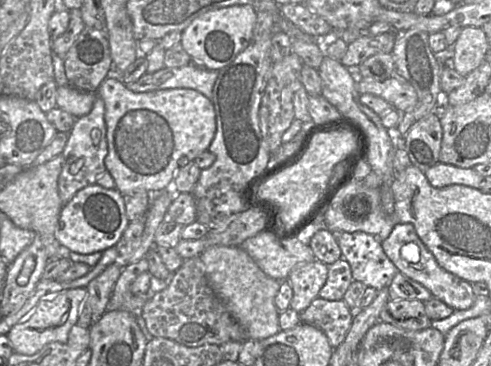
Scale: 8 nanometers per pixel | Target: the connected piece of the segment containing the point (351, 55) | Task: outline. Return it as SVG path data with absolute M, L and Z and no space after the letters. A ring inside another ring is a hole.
M396 32L371 36L363 34L350 43L341 63L349 69L356 69L362 62L378 53L392 53L396 41Z

